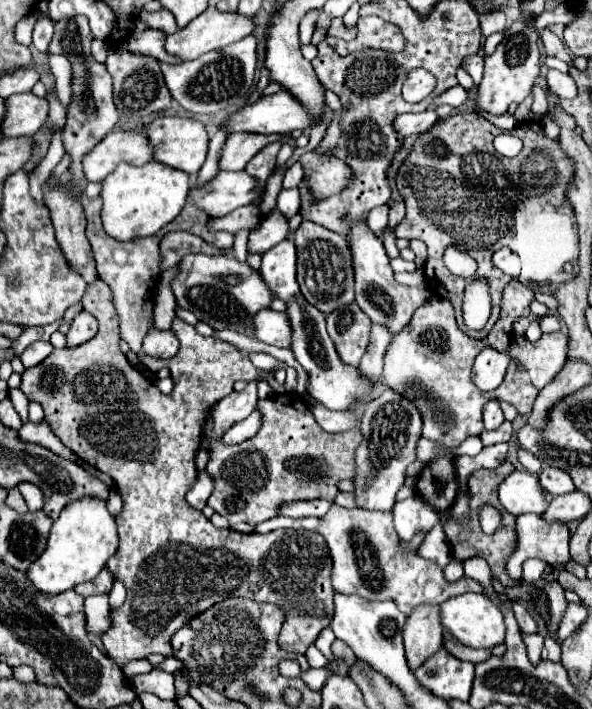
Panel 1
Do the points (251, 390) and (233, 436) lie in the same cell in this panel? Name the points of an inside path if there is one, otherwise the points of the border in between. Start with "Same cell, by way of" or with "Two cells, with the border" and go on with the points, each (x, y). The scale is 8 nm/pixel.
Two cells, with the border (222, 437), (223, 433), (226, 433), (236, 422), (247, 418), (257, 405)

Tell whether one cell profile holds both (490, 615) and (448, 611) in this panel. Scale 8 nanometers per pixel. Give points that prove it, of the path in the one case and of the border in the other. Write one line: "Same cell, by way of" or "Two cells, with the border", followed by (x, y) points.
Same cell, by way of (469, 608)

